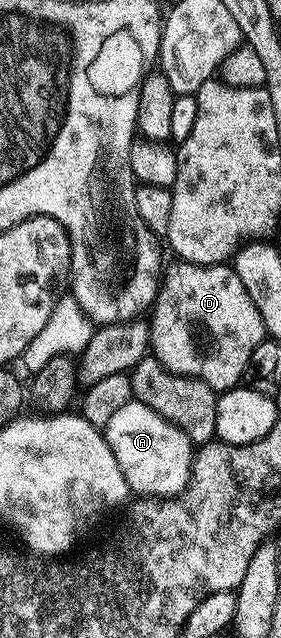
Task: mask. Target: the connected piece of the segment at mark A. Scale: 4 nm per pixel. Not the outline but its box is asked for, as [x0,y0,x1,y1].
[103,401,195,500]

